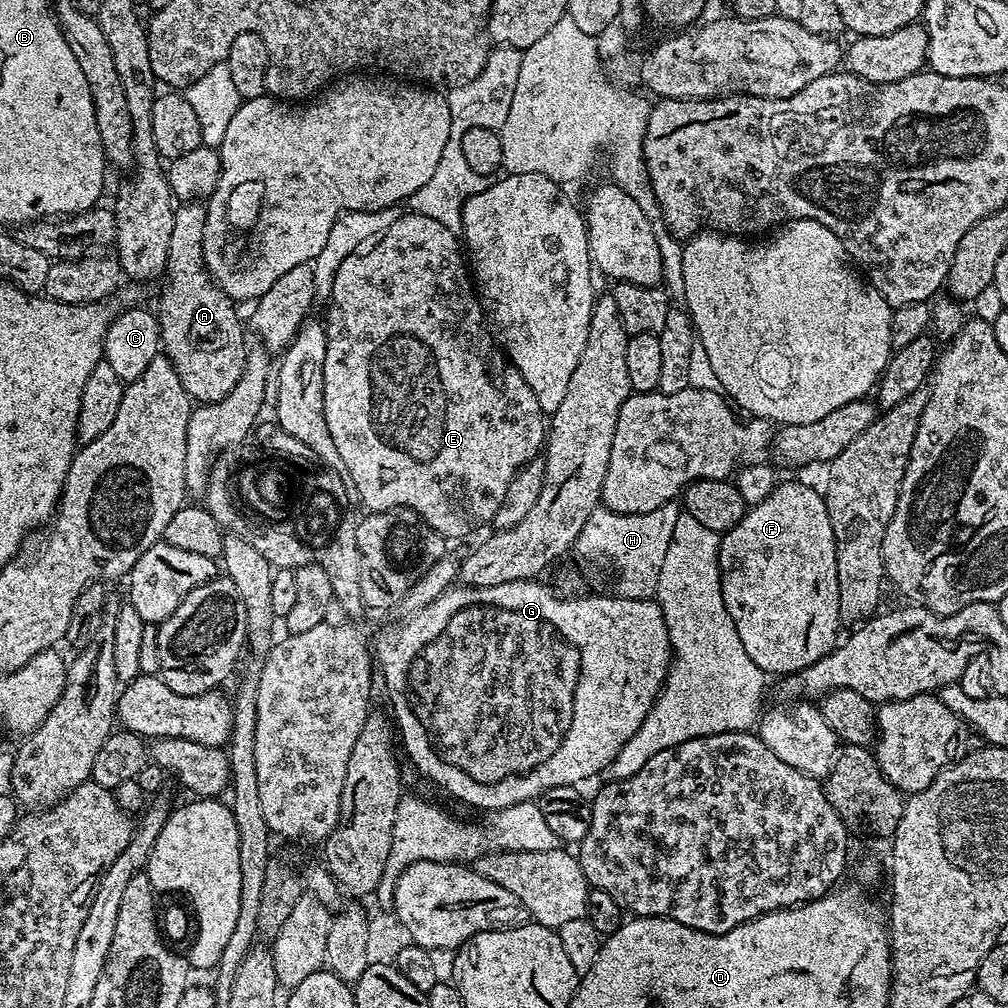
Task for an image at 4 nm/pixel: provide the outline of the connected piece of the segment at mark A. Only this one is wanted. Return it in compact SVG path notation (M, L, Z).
M184 202L176 208L166 269L168 281L160 294L158 311L163 355L178 370L182 386L200 406L222 402L238 386L250 351L250 345L244 341L246 324L236 313L237 305L220 289L204 265L207 213L207 207L200 202Z

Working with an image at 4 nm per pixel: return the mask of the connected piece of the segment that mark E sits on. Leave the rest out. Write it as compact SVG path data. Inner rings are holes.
M411 210L405 211L398 222L394 222L394 226L386 226L382 234L366 238L366 242L354 249L354 254L349 254L342 261L342 266L338 266L338 274L334 274L334 286L327 304L328 320L324 324L326 426L330 430L330 438L334 438L334 446L338 446L342 462L346 462L346 475L354 478L355 495L360 495L365 509L368 512L385 512L391 508L409 508L420 515L439 536L445 538L464 536L479 524L487 525L494 518L516 472L541 455L546 444L546 413L538 406L534 390L526 386L526 378L522 378L522 374L504 355L486 327L484 309L457 233L446 230L446 226L442 226L442 222L434 222L434 218L426 218Z

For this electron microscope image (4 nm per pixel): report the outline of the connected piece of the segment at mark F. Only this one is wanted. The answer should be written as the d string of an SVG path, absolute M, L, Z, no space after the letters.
M780 482L777 483L776 488L770 494L770 498L762 498L762 502L751 505L741 521L721 535L720 589L722 590L726 610L738 626L738 638L742 638L742 646L746 646L746 654L750 654L754 666L758 666L766 674L772 674L772 672L784 672L783 674L801 672L806 666L814 666L814 662L818 662L823 656L830 654L838 643L842 625L840 622L840 599L838 598L836 543L834 542L834 530L830 526L830 514L826 510L823 495L817 489L815 492L808 484L784 484L784 482Z

